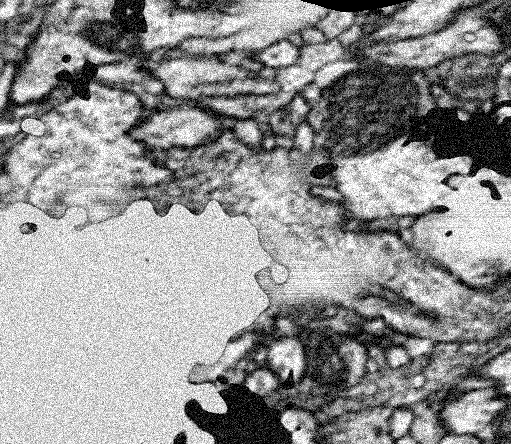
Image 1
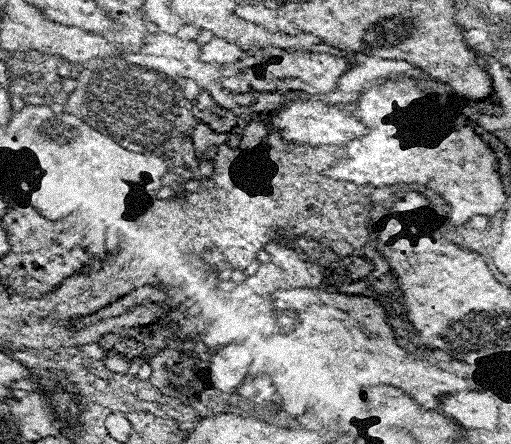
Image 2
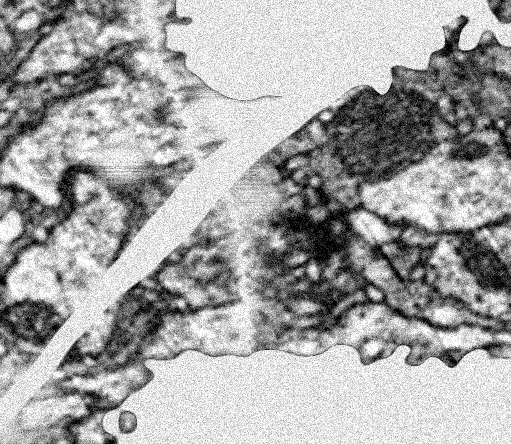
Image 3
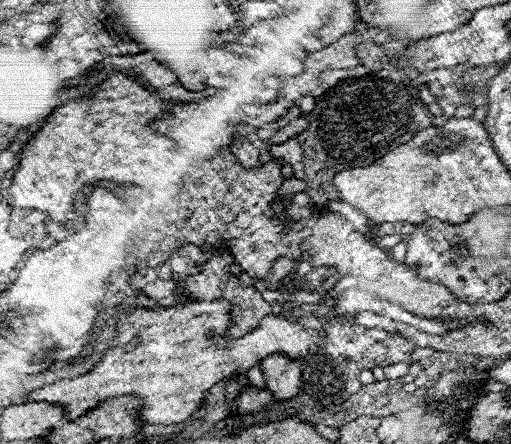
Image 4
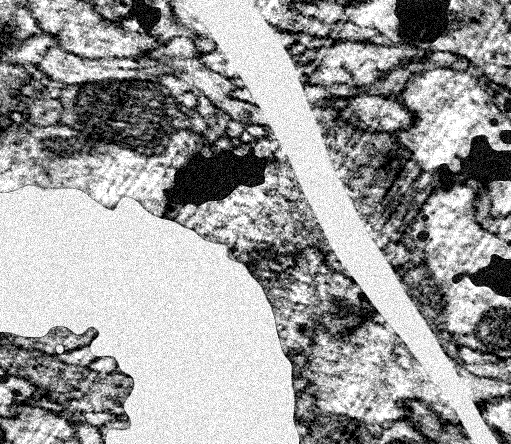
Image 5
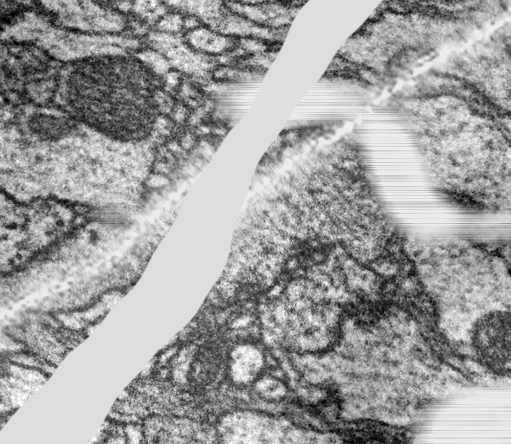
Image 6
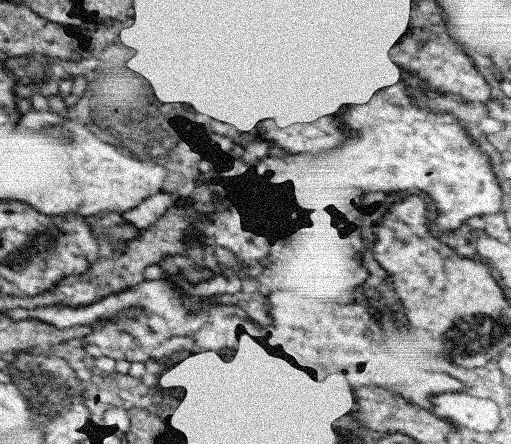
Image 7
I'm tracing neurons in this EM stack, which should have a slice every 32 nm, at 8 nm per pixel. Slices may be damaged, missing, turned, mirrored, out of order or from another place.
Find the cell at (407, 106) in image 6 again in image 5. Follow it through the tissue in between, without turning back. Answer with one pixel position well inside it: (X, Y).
(458, 129)

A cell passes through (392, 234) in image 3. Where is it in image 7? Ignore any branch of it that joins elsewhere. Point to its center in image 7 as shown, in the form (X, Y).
(146, 214)

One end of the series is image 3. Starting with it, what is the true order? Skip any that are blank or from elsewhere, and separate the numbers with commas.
3, 7, 4, 2, 1, 6, 5

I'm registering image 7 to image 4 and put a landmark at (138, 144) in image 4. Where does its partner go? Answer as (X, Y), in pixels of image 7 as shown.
(379, 152)

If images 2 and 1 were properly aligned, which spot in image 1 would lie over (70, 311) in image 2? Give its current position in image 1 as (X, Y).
(447, 307)

